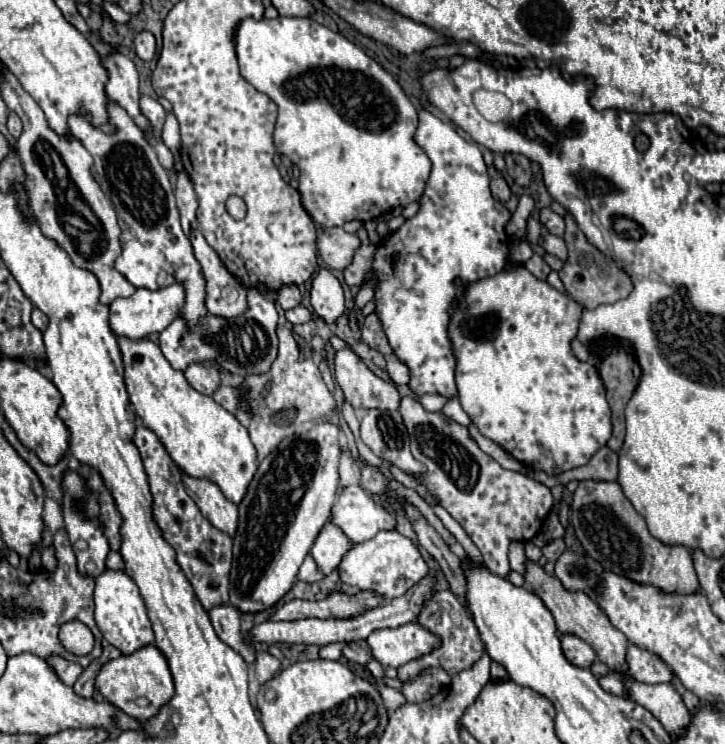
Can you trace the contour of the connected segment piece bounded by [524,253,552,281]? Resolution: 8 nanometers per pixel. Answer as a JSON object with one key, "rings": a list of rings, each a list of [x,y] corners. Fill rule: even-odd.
{"rings":[[[534,255],[530,261],[526,261],[524,263],[524,267],[534,275],[534,277],[538,277],[538,279],[542,279],[542,281],[546,281],[546,277],[548,277],[548,273],[552,271],[550,267],[548,267],[548,263],[544,261],[544,257],[542,255]]]}

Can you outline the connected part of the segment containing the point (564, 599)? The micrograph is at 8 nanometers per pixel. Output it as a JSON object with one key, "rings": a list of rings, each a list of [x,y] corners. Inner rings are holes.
{"rings":[[[526,563],[526,585],[536,593],[540,595],[540,599],[544,601],[544,605],[550,609],[550,613],[554,615],[554,621],[556,621],[556,627],[558,627],[558,633],[560,635],[576,635],[580,637],[582,641],[586,641],[596,653],[598,653],[598,659],[612,667],[612,671],[620,673],[620,675],[628,675],[628,671],[624,671],[624,659],[626,659],[626,651],[628,651],[628,639],[622,631],[618,631],[616,627],[612,627],[610,619],[606,617],[606,613],[584,593],[572,593],[572,591],[566,591],[562,587],[562,583],[544,573],[544,569],[538,565],[538,563]]]}

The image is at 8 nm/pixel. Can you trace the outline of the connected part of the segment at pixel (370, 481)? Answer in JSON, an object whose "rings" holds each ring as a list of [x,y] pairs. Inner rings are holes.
{"rings":[[[364,467],[364,469],[362,469],[362,481],[360,481],[360,485],[362,485],[368,493],[384,493],[386,481],[384,481],[384,477],[382,477],[380,473],[372,471],[370,467]]]}

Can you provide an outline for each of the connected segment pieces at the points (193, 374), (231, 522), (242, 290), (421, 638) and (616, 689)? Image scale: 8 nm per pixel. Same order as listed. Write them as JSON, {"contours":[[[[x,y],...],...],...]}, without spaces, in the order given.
{"contours":[[[[192,363],[192,367],[186,367],[184,371],[188,383],[202,395],[212,395],[220,385],[220,373],[214,367]]],[[[184,475],[184,485],[188,495],[196,501],[202,515],[220,531],[234,537],[238,527],[238,509],[234,503],[230,503],[222,491],[210,483],[208,479],[194,479]]],[[[192,231],[194,255],[206,277],[206,305],[216,317],[232,319],[246,311],[246,287],[228,273],[216,251],[206,243],[200,231]]],[[[420,623],[378,629],[366,641],[374,659],[384,667],[402,667],[404,663],[420,659],[440,647],[440,635],[420,627]]],[[[616,673],[604,675],[604,679],[600,679],[600,685],[602,685],[608,693],[614,693],[614,695],[622,695],[622,693],[624,693],[624,683],[620,681],[620,677],[618,677]]]]}

